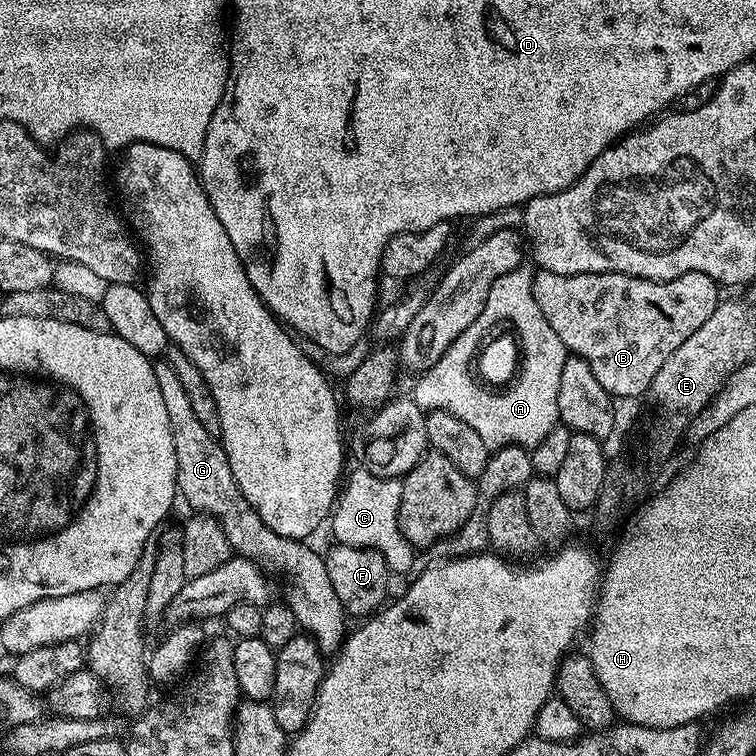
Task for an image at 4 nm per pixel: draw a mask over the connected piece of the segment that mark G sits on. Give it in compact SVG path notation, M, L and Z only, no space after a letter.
M160 358L153 363L152 369L154 378L158 378L166 414L170 417L170 430L174 434L176 486L182 500L197 513L214 517L218 526L222 526L226 542L230 542L235 555L255 560L269 573L281 572L288 579L286 603L294 614L299 631L307 634L321 653L339 652L346 635L346 613L342 602L338 602L338 594L334 594L334 586L330 586L330 574L326 574L323 555L319 551L316 553L308 542L274 534L274 530L264 525L254 506L250 506L242 490L238 490L238 482L234 482L226 450L217 433L206 430L190 407L186 390L182 390L182 382L178 382L178 374L174 374L174 366L170 366L167 359Z

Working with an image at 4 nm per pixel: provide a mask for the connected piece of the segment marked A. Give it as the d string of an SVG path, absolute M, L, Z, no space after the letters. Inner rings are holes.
M521 266L510 270L510 274L502 274L498 277L494 286L490 286L490 298L486 298L486 306L482 306L482 314L478 314L478 318L474 318L474 322L470 322L470 326L466 326L466 330L462 330L462 334L449 346L446 354L442 354L442 358L438 358L438 362L434 362L434 366L430 366L430 370L419 373L417 380L420 381L417 382L416 389L410 392L411 399L415 400L416 405L423 408L425 413L449 412L454 414L454 418L462 418L462 422L467 422L482 437L482 442L486 442L489 450L504 448L507 444L517 444L519 448L531 450L538 442L542 442L542 438L546 438L546 434L550 434L552 428L557 427L560 419L558 381L562 378L566 349L562 338L558 338L558 334L554 334L554 329L550 327L550 322L546 322L546 314L542 314L542 310L538 310L538 302L534 302L533 275L533 269ZM504 318L514 320L522 334L526 364L524 364L524 370L508 376L506 380L502 380L498 384L498 398L496 398L496 396L486 394L478 386L474 386L474 382L466 376L464 368L470 358L470 352L474 348L478 348L476 338L480 336L482 326L490 324L494 320L504 320Z

